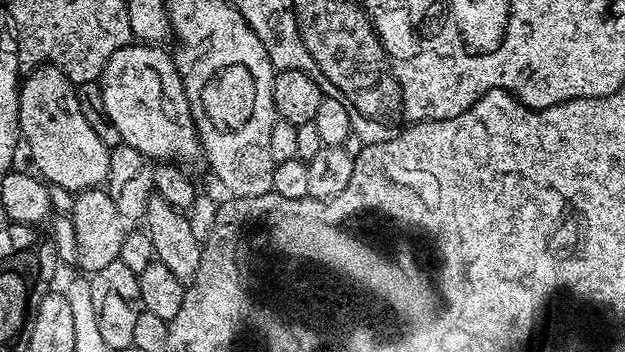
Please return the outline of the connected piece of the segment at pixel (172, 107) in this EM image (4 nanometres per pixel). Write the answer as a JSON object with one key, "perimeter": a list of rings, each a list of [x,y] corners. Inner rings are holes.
{"perimeter":[[[129,44],[118,48],[118,52],[114,52],[110,60],[106,60],[106,68],[98,81],[102,88],[102,101],[106,104],[106,116],[114,120],[114,128],[118,128],[123,145],[138,148],[138,152],[142,152],[148,160],[160,158],[156,160],[175,160],[185,164],[191,158],[199,159],[202,147],[175,57],[169,51],[167,54],[164,48],[160,44]]]}

